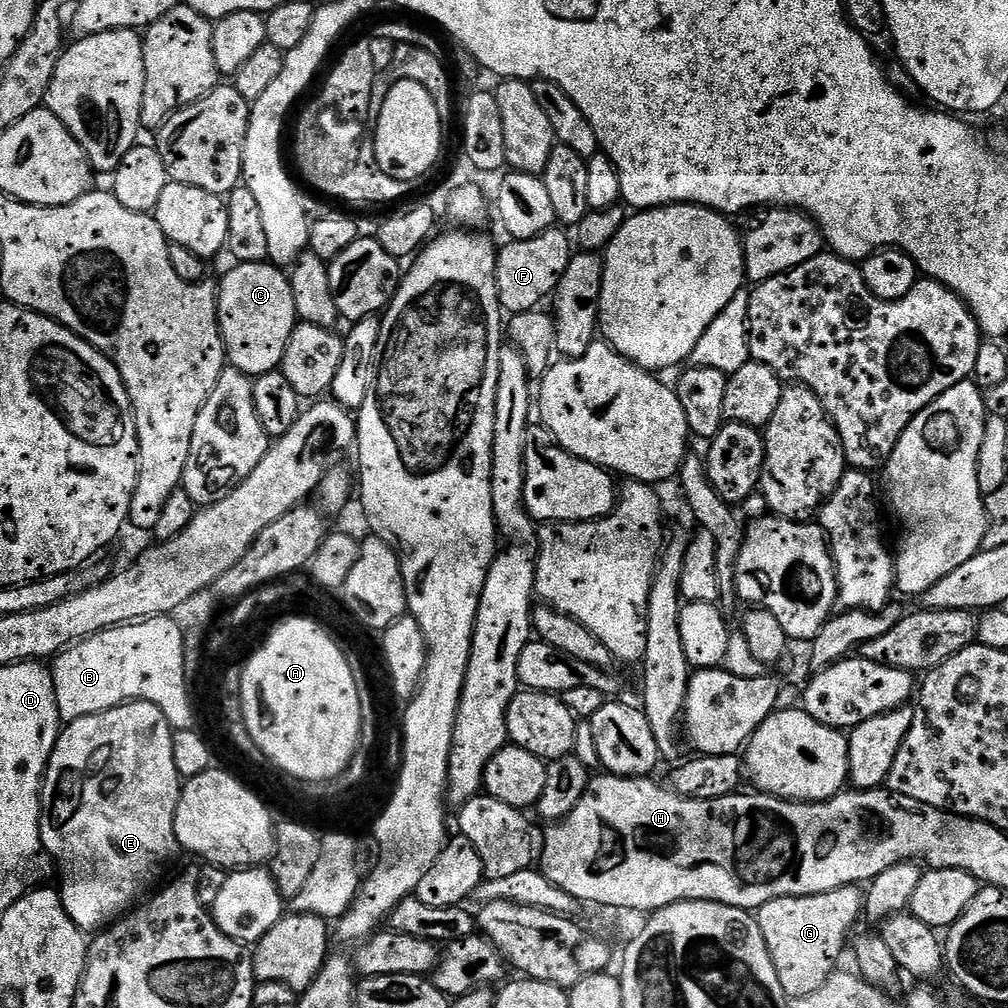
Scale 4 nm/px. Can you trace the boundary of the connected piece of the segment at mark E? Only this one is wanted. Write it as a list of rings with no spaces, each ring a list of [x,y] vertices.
[[[131,700],[128,704],[119,704],[117,708],[65,723],[60,737],[56,740],[52,756],[48,760],[48,768],[44,772],[44,782],[40,785],[40,842],[43,851],[49,852],[60,867],[60,876],[64,881],[58,884],[58,891],[64,899],[64,909],[85,934],[99,933],[105,926],[111,925],[125,915],[145,895],[143,892],[155,882],[156,875],[164,868],[164,860],[171,858],[172,851],[177,851],[174,814],[180,801],[182,777],[174,764],[173,731],[166,714],[162,714],[162,710],[158,710],[156,704],[145,700]]]

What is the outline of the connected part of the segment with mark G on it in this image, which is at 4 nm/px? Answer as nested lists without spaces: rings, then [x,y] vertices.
[[[859,887],[839,888],[826,894],[813,896],[791,896],[781,900],[766,902],[766,906],[758,909],[756,921],[762,930],[762,938],[766,938],[766,950],[770,950],[770,958],[774,962],[774,970],[778,970],[778,982],[782,982],[782,990],[789,998],[799,998],[814,994],[832,973],[837,971],[836,959],[844,952],[844,943],[853,935],[852,927],[856,919],[861,919],[864,911],[862,892]]]

